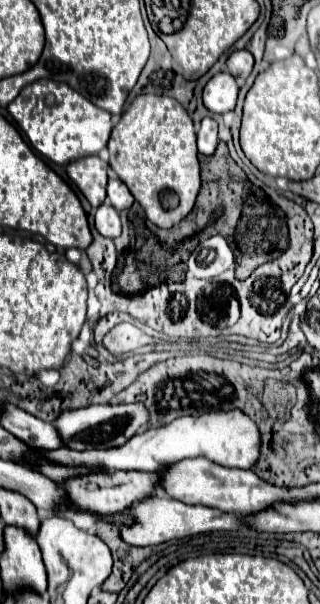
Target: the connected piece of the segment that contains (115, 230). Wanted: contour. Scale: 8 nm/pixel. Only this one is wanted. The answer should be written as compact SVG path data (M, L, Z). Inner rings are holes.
M100 205L96 209L96 229L104 235L104 237L118 237L120 235L120 217L118 211L112 205Z

